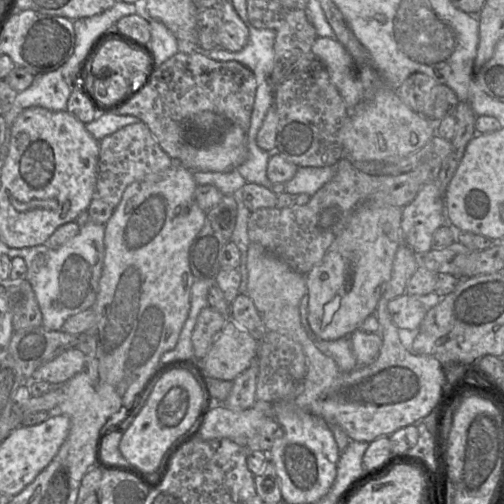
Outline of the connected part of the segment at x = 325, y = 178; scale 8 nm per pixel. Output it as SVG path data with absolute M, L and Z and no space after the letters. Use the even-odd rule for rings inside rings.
M336 164L324 167L298 167L294 177L284 183L285 191L293 196L299 194L313 196L334 177L336 172Z

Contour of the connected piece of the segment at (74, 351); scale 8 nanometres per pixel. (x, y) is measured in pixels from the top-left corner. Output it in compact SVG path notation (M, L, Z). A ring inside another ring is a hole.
M70 348L36 369L30 381L47 381L52 386L61 386L82 371L85 363L85 353L80 348Z

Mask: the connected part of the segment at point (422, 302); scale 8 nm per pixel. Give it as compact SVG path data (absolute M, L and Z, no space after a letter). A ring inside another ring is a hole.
M403 294L388 303L388 310L399 330L418 329L427 313L428 296Z

